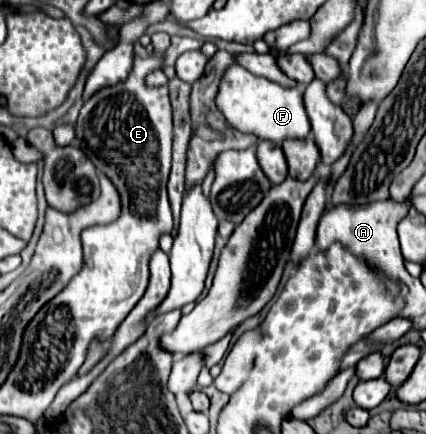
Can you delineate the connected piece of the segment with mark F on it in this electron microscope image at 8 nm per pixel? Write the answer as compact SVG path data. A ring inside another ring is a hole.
M232 64L226 68L218 94L216 106L236 130L254 134L262 140L274 140L280 144L286 138L306 138L310 136L310 120L304 108L302 90L300 88L284 88L278 82L272 82L262 76L250 74L246 68Z

